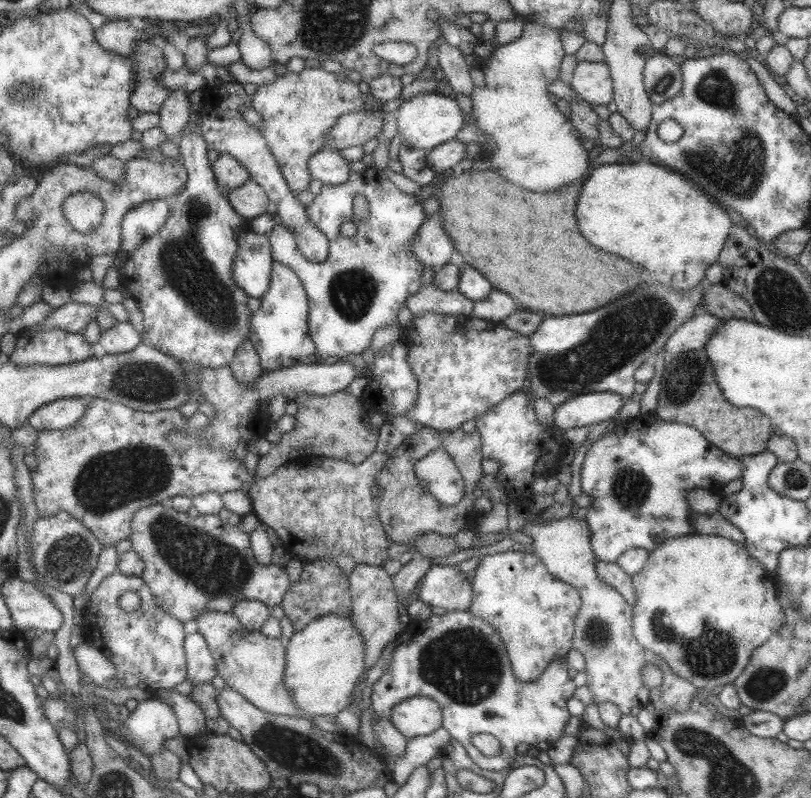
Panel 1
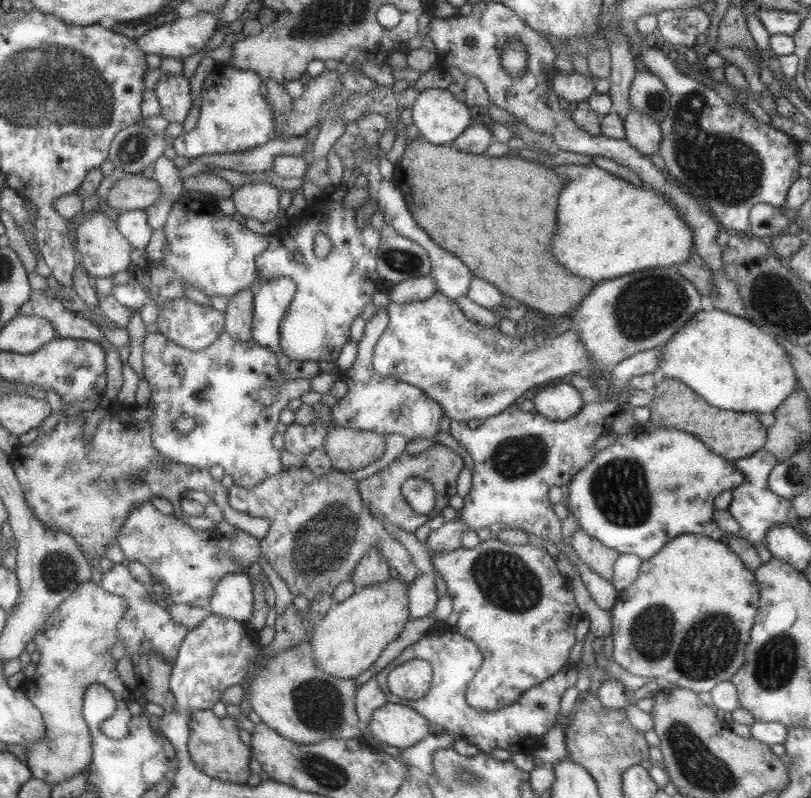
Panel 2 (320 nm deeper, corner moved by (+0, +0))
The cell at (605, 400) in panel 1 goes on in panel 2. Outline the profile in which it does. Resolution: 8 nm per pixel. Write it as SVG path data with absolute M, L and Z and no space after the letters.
M569 384L542 388L533 397L533 412L548 420L565 421L573 418L583 408L580 392Z

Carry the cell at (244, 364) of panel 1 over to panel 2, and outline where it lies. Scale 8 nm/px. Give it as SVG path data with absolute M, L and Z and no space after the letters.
M247 288L228 297L223 327L235 340L251 339L253 295L254 289Z

